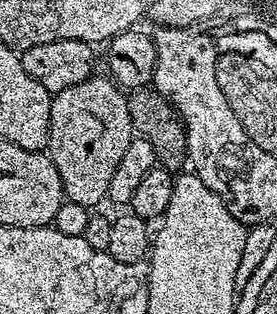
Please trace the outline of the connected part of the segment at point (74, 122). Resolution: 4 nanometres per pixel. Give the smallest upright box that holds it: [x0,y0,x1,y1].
[49,73,135,209]

